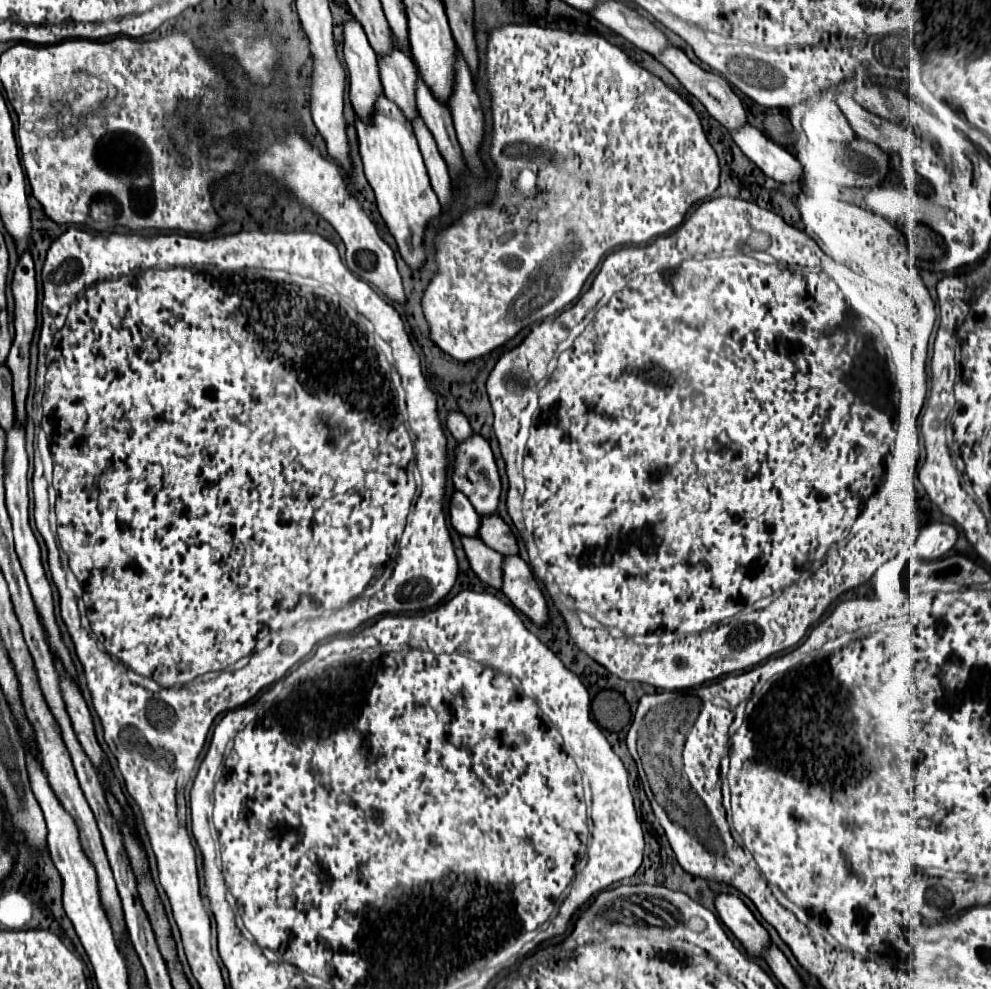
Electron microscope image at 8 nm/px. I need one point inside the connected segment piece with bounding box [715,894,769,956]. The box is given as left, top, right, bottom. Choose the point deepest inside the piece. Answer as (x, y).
(734, 914)

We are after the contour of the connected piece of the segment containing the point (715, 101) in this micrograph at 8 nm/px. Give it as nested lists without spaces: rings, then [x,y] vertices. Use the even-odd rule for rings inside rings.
[[[669,46],[669,48],[665,48],[663,52],[659,52],[659,54],[655,56],[655,60],[661,62],[663,66],[667,66],[667,70],[669,70],[673,76],[677,76],[677,80],[681,82],[681,86],[683,86],[691,96],[695,96],[695,98],[707,108],[707,112],[709,112],[717,122],[721,122],[727,130],[733,130],[735,126],[741,126],[741,124],[745,122],[745,110],[743,110],[743,106],[741,106],[741,100],[739,100],[737,94],[729,88],[729,84],[727,84],[725,78],[721,78],[719,74],[713,74],[713,72],[707,72],[707,70],[699,68],[697,64],[693,64],[693,62],[685,56],[683,50],[679,50],[679,48],[675,48],[675,46]]]

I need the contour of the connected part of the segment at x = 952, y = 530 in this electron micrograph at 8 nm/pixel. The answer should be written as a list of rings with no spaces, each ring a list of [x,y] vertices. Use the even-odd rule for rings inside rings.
[[[935,522],[921,528],[917,538],[917,554],[921,560],[937,560],[945,556],[957,540],[957,528],[953,524]]]

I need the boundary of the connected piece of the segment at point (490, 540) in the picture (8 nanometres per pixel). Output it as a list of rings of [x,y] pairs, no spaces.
[[[489,514],[489,516],[481,516],[481,528],[479,528],[479,538],[493,550],[497,550],[499,554],[517,554],[517,540],[511,534],[509,526],[497,516],[497,514]]]

